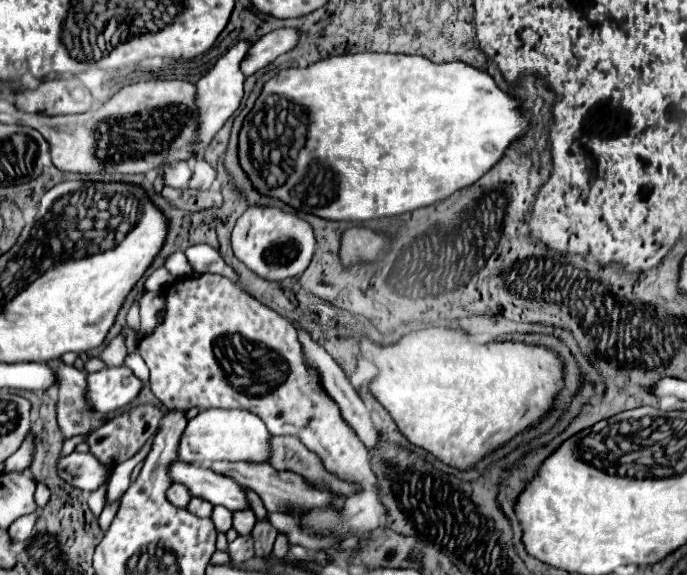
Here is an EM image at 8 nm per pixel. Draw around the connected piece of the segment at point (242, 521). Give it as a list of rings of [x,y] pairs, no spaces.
[[[248,509],[246,511],[236,511],[233,512],[233,528],[237,530],[240,535],[249,534],[257,519],[253,510]]]

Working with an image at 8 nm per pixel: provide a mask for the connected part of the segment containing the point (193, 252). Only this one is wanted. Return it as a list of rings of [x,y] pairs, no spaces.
[[[192,245],[184,251],[184,255],[190,267],[194,269],[194,273],[220,273],[220,275],[232,277],[232,281],[238,283],[238,275],[234,273],[232,267],[224,263],[224,259],[220,257],[220,253],[216,253],[216,249],[208,245]]]

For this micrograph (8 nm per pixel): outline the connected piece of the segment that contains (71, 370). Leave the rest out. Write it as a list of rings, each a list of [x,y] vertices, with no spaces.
[[[58,363],[56,375],[60,377],[60,397],[56,405],[56,415],[58,415],[58,427],[64,435],[64,439],[86,435],[94,429],[98,429],[108,421],[104,415],[96,415],[86,393],[86,375],[78,371],[72,365]]]

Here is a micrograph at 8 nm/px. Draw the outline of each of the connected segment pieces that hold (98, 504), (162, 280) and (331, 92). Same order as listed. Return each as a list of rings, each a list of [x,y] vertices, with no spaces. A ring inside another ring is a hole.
[[[102,485],[96,491],[92,491],[90,497],[88,497],[88,507],[90,507],[90,511],[92,511],[94,517],[98,517],[102,513],[102,509],[104,509],[104,487],[106,485]]]
[[[158,267],[158,269],[154,269],[150,273],[150,277],[146,279],[144,287],[146,287],[146,291],[160,291],[160,289],[172,285],[174,281],[176,281],[176,277],[172,277],[164,267]]]
[[[386,53],[336,55],[320,59],[304,69],[298,67],[282,69],[276,77],[264,83],[262,95],[256,99],[252,111],[246,115],[242,123],[238,135],[238,161],[258,193],[280,199],[282,203],[290,205],[296,211],[316,213],[316,217],[330,221],[354,221],[354,223],[380,217],[394,217],[442,201],[452,193],[476,183],[504,155],[506,147],[528,129],[528,121],[526,117],[522,117],[518,107],[520,101],[502,93],[488,73],[460,61],[438,65],[420,55],[386,55]]]

